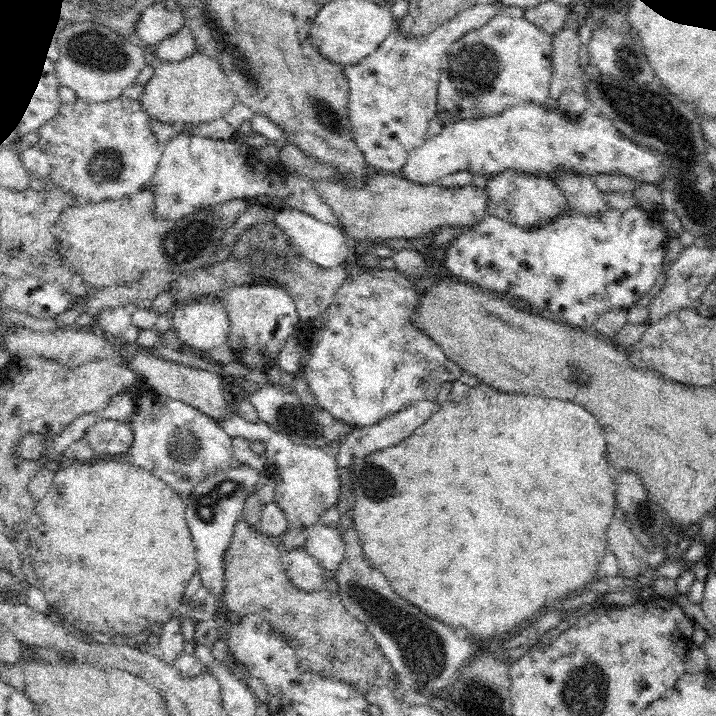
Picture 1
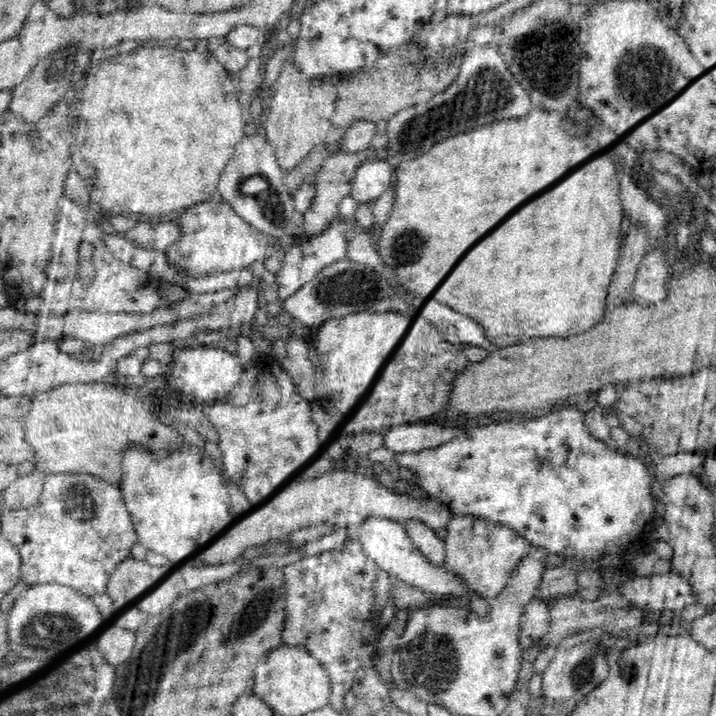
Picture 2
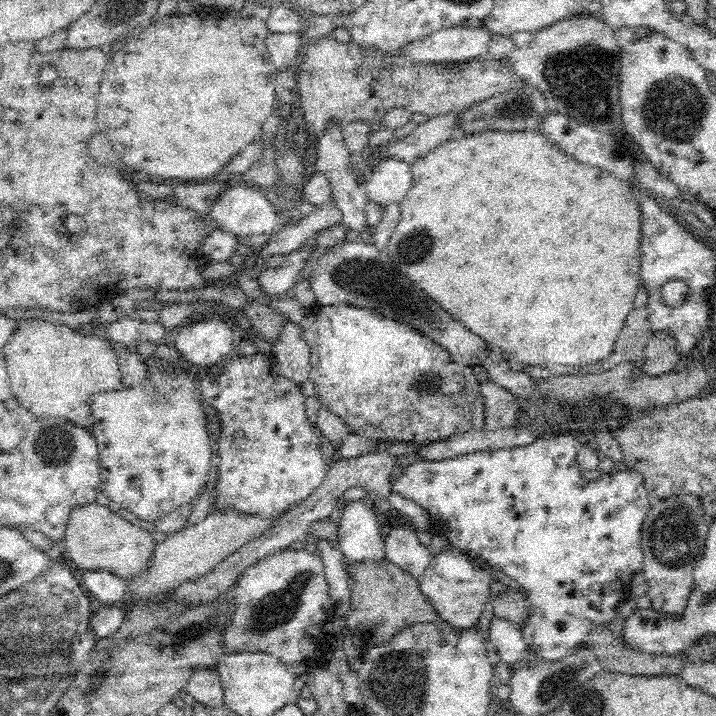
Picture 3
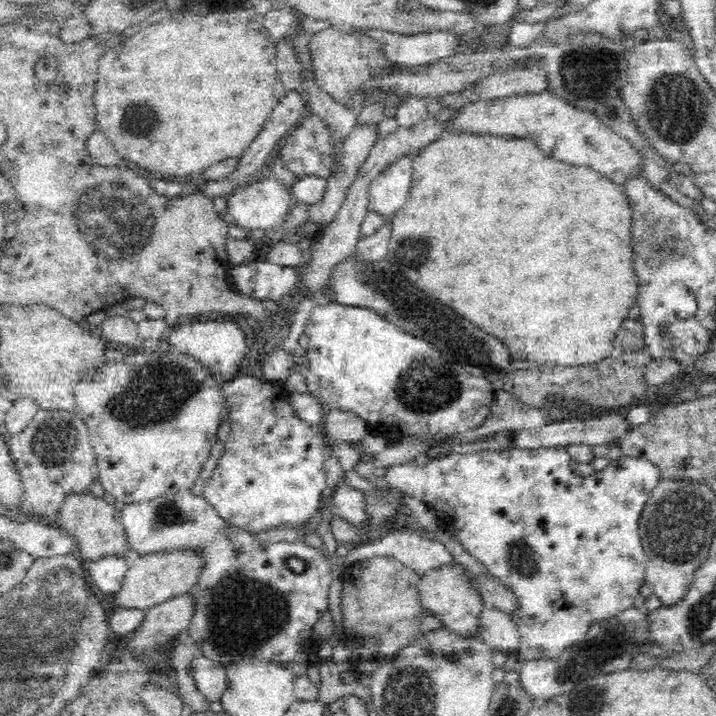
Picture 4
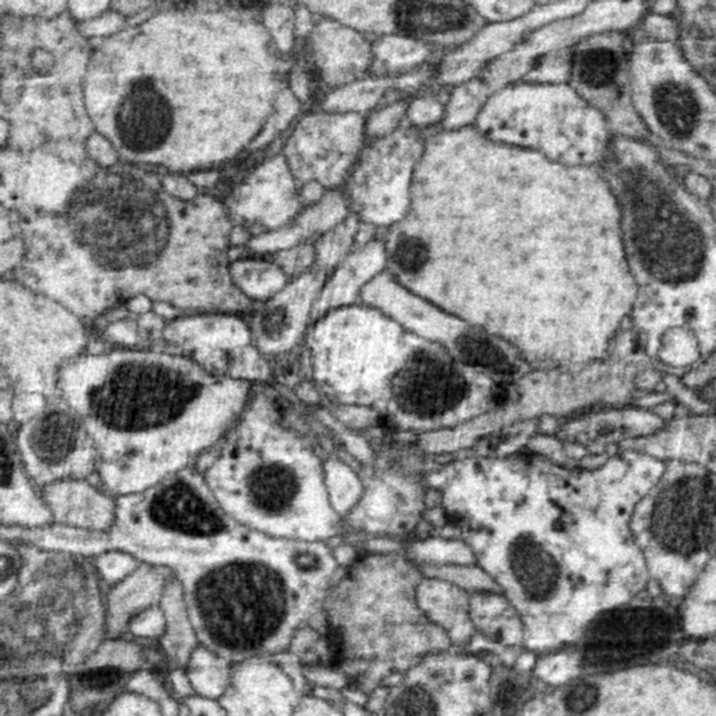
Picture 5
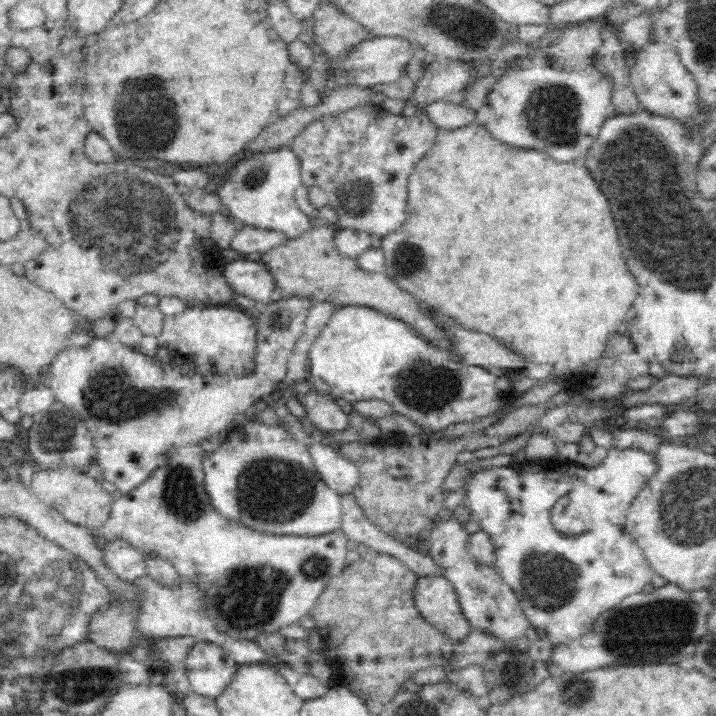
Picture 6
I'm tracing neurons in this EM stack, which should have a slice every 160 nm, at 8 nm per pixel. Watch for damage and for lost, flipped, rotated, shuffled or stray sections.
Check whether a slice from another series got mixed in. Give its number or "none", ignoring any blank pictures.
none

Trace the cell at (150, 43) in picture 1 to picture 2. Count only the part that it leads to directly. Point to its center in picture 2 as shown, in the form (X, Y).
(117, 644)

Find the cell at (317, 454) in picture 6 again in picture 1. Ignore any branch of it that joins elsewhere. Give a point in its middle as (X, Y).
(540, 139)

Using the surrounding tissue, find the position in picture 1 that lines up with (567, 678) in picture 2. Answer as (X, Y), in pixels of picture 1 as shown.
(618, 72)

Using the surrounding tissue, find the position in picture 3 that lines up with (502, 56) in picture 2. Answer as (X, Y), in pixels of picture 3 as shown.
(535, 69)

